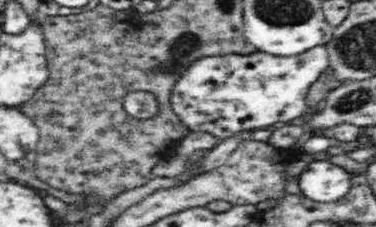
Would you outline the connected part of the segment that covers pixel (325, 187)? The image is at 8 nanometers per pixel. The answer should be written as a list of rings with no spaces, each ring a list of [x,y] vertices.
[[[314,160],[299,174],[298,184],[305,197],[327,205],[349,194],[351,174],[329,160]]]

